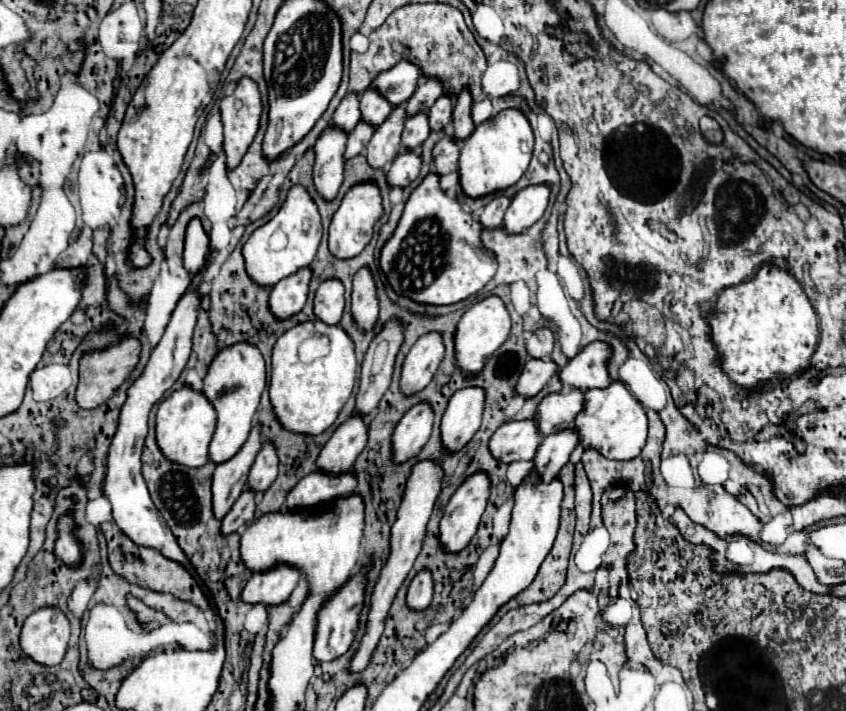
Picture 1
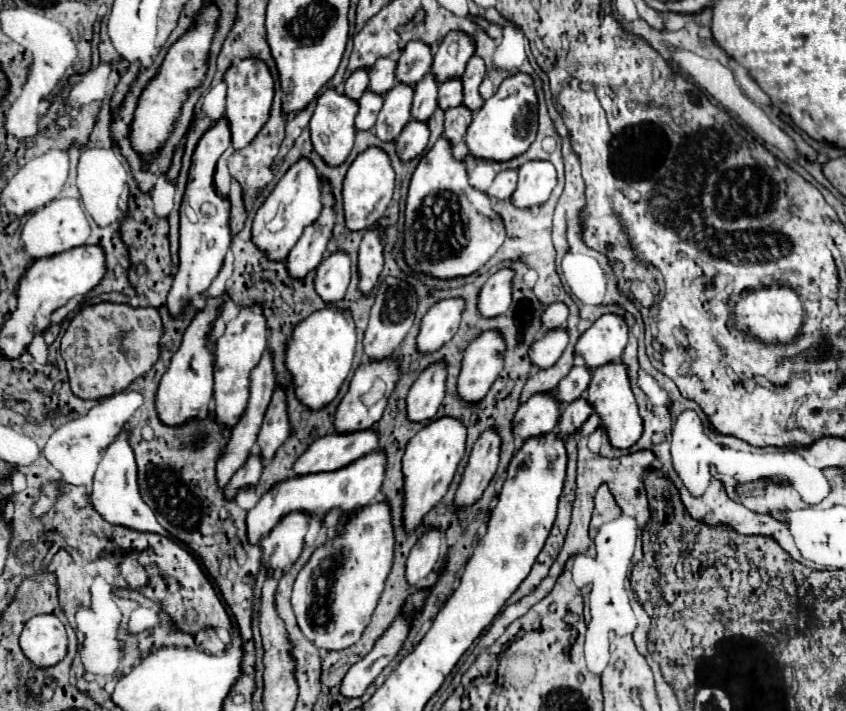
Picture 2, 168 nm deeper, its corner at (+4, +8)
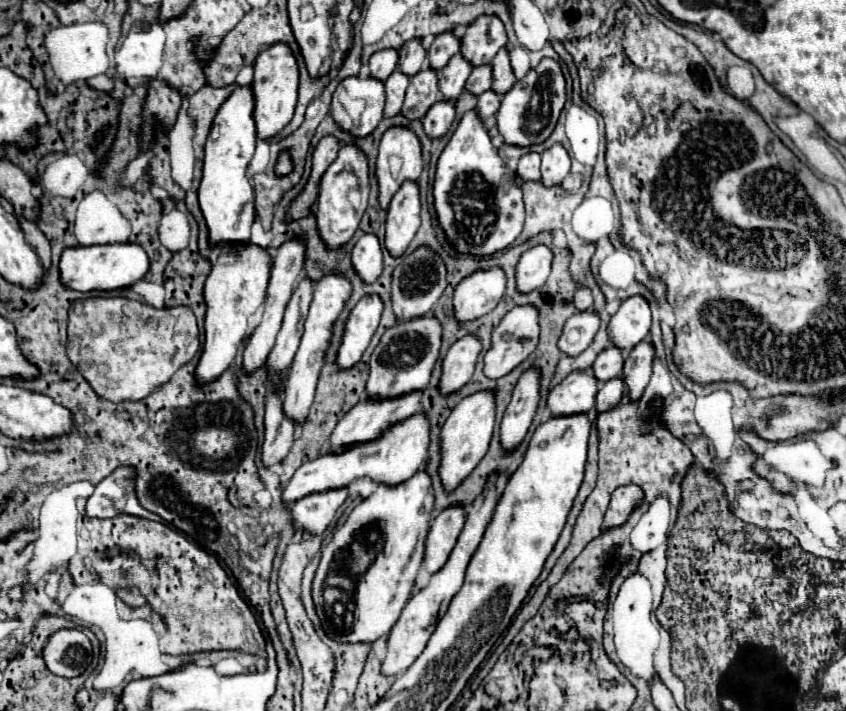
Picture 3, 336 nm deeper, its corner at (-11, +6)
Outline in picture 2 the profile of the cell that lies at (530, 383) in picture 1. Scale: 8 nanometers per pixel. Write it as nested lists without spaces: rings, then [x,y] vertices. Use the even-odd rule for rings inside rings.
[[[548,329],[548,331],[544,331],[542,337],[532,343],[532,349],[530,349],[532,363],[538,365],[540,369],[552,367],[560,359],[566,345],[568,345],[568,329]]]

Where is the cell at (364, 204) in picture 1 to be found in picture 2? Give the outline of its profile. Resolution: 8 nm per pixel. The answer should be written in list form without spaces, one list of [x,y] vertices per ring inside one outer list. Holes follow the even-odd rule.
[[[368,147],[364,153],[360,153],[354,163],[350,165],[346,179],[344,179],[344,209],[346,209],[346,225],[352,231],[364,231],[378,223],[378,219],[384,215],[388,203],[392,201],[396,183],[396,173],[392,167],[392,161],[388,153],[380,147]]]

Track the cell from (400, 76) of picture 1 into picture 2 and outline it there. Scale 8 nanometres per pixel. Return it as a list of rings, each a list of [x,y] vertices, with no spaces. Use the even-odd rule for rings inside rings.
[[[410,41],[398,61],[396,75],[402,83],[416,85],[432,69],[432,51],[424,41]]]

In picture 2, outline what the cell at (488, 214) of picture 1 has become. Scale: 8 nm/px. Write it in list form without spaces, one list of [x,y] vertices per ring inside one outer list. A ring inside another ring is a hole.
[[[506,169],[500,171],[494,179],[494,183],[488,187],[488,195],[496,199],[510,199],[518,183],[518,171],[516,169]]]

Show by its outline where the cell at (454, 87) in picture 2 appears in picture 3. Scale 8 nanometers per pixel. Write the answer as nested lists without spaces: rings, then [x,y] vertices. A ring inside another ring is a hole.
[[[481,65],[481,67],[473,67],[467,83],[465,83],[465,91],[469,91],[471,95],[481,95],[483,91],[491,89],[491,67],[489,65]]]

